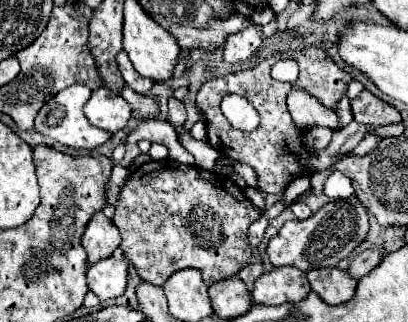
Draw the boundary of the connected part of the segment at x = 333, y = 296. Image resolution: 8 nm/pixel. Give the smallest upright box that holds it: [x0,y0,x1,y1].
[307,269,357,305]

